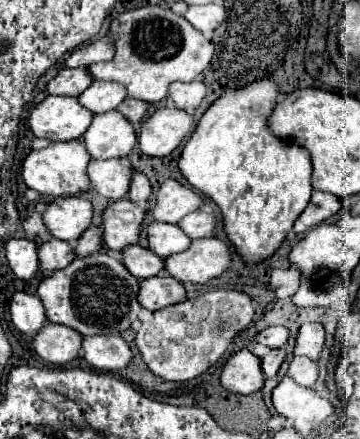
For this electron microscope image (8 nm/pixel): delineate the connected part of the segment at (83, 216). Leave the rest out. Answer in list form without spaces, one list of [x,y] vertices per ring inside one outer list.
[[[58,197],[46,207],[42,219],[52,237],[76,241],[92,221],[92,205],[84,197]]]

